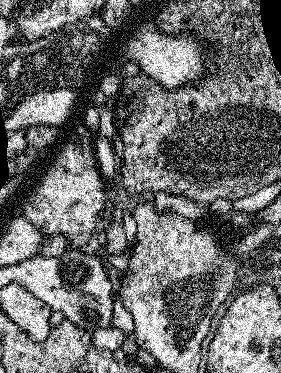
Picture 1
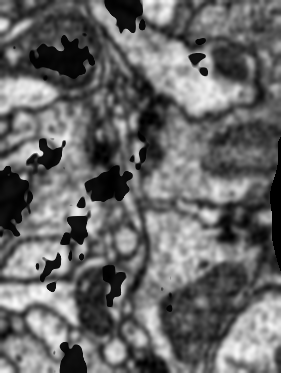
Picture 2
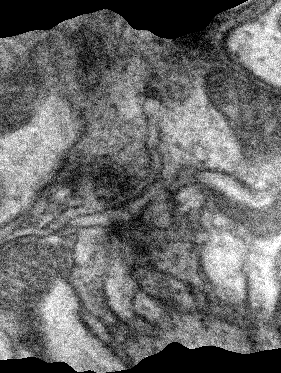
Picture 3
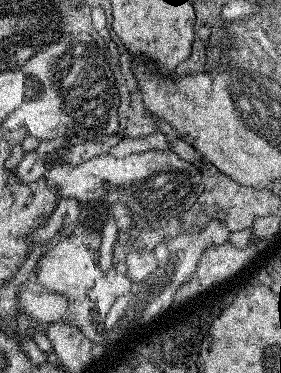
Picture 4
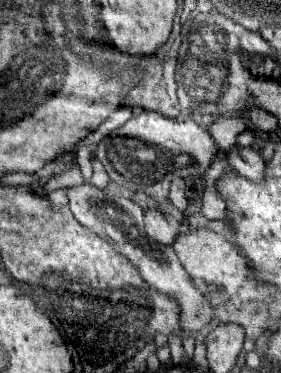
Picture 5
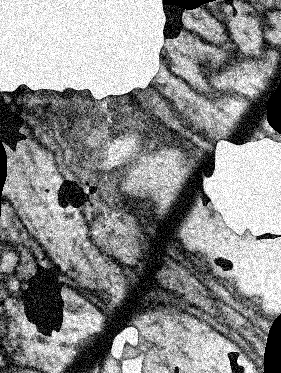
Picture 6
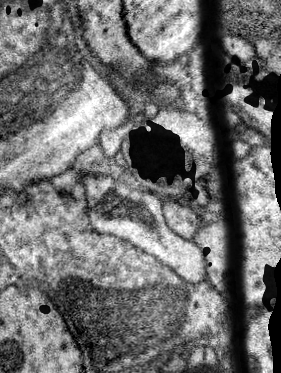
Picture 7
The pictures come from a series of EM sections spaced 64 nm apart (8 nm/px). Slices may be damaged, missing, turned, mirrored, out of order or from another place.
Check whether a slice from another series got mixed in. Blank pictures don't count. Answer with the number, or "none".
6

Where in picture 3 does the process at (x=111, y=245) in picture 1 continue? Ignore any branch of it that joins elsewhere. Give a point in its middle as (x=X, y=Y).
(x=187, y=199)

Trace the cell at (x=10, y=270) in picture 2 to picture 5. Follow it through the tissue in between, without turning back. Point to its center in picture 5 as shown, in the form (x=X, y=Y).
(x=212, y=261)

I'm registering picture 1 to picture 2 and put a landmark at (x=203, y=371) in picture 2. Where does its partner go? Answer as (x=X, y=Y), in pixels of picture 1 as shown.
(x=195, y=366)

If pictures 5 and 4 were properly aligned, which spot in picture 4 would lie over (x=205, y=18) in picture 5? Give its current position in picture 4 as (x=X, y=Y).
(x=87, y=42)

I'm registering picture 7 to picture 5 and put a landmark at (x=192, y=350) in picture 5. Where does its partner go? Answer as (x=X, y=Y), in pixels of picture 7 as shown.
(x=220, y=346)

